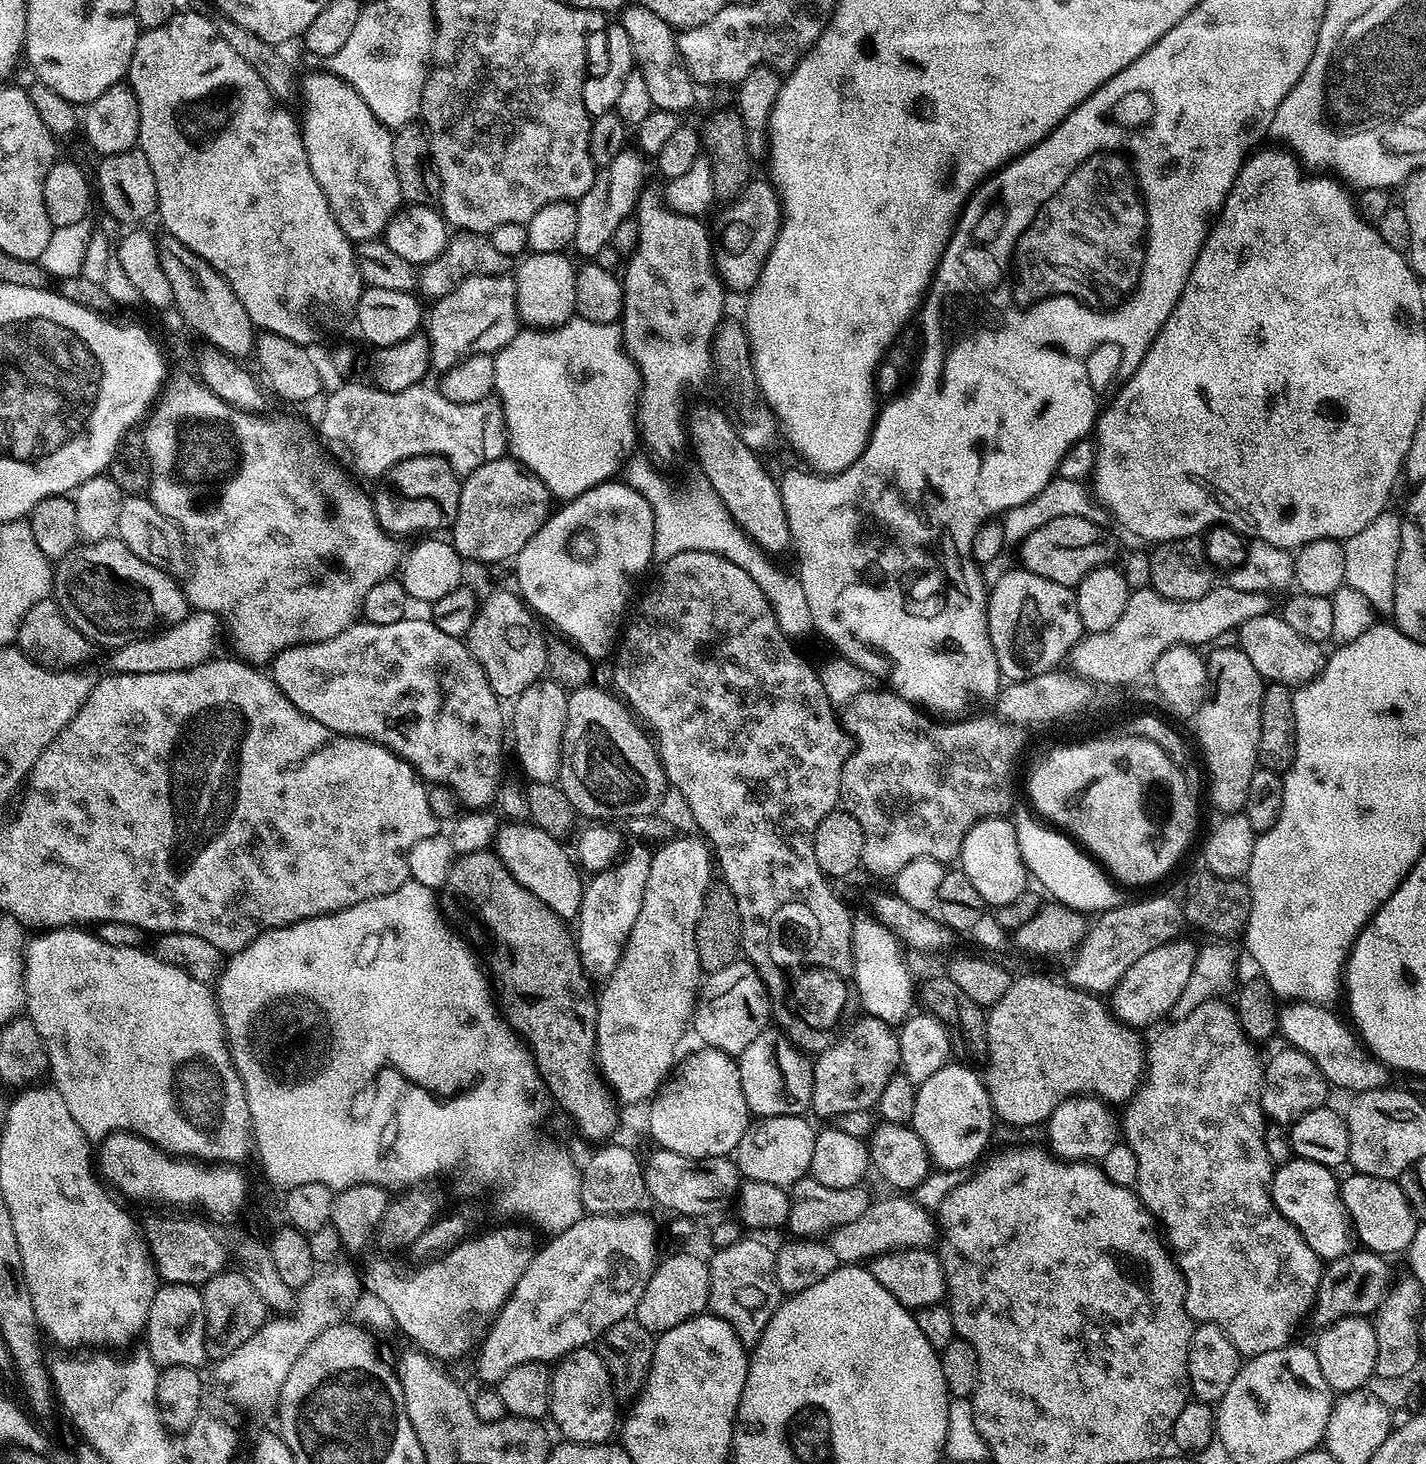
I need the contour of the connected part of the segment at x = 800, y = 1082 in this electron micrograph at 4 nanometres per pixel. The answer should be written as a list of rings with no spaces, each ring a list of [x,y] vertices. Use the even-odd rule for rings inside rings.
[[[769,1026],[738,1057],[742,1092],[751,1115],[804,1116],[812,1106],[813,1061],[801,1052],[783,1032]]]

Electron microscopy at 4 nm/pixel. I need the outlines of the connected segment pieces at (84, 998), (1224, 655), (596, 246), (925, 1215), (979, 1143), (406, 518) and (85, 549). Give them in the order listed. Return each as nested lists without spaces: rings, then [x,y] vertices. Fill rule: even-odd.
[[[80,926],[71,928],[49,928],[27,941],[24,946],[24,1002],[27,1019],[31,1020],[34,1030],[42,1038],[48,1051],[48,1072],[51,1083],[62,1094],[70,1118],[78,1122],[82,1134],[90,1142],[101,1142],[112,1132],[132,1132],[141,1136],[176,1158],[195,1158],[201,1162],[240,1162],[253,1147],[252,1119],[246,1102],[246,1090],[238,1070],[232,1065],[232,1053],[228,1050],[228,1041],[224,1034],[224,1023],[220,1017],[220,1005],[213,989],[207,984],[190,978],[184,970],[170,966],[157,959],[143,947],[119,948],[102,942],[99,935],[90,933]]]
[[[1240,647],[1214,649],[1207,653],[1208,661],[1208,697],[1202,702],[1194,717],[1196,740],[1204,751],[1204,764],[1208,767],[1208,796],[1220,814],[1240,814],[1246,806],[1246,794],[1250,794],[1250,778],[1254,778],[1260,755],[1258,738],[1260,737],[1260,719],[1262,718],[1262,698],[1266,681],[1254,670],[1250,658]]]
[[[630,150],[618,154],[614,162],[599,169],[596,174],[594,186],[576,204],[578,214],[578,230],[574,230],[574,242],[572,248],[580,258],[595,258],[602,246],[612,243],[614,230],[618,225],[629,219],[636,211],[636,204],[642,198],[640,192],[644,188],[644,164],[643,159],[636,160]]]
[[[890,1194],[882,1200],[871,1201],[854,1222],[831,1233],[829,1244],[839,1263],[863,1263],[882,1253],[902,1249],[931,1249],[939,1239],[939,1225],[933,1213],[904,1194]],[[934,1243],[934,1244],[933,1244]],[[933,1244],[933,1245],[932,1245]]]
[[[949,1062],[916,1089],[914,1114],[910,1126],[922,1138],[929,1159],[943,1171],[968,1170],[979,1158],[992,1136],[994,1113],[988,1097],[988,1085],[964,1062]]]
[[[415,456],[399,460],[377,483],[380,485],[377,486],[376,496],[372,500],[372,509],[376,512],[376,520],[380,523],[381,530],[393,538],[401,538],[400,536],[412,536],[415,532],[440,534],[443,533],[440,532],[443,528],[444,531],[451,529],[458,514],[461,483],[461,477],[440,456]]]
[[[109,538],[73,550],[54,568],[54,599],[64,617],[93,645],[101,644],[105,650],[121,648],[126,642],[134,642],[141,636],[157,630],[172,628],[190,615],[190,605],[183,587],[168,573],[142,562],[134,550],[130,550],[119,538]]]

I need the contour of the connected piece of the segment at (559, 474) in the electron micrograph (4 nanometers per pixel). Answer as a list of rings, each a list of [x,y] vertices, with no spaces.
[[[573,318],[556,328],[542,329],[524,326],[505,348],[501,348],[499,352],[495,353],[494,357],[494,382],[496,383],[494,392],[500,401],[501,410],[504,411],[506,448],[511,459],[516,460],[523,468],[527,468],[529,472],[535,474],[544,483],[552,497],[560,502],[573,500],[576,496],[585,494],[592,487],[621,475],[619,474],[620,467],[624,463],[627,465],[633,459],[631,456],[636,444],[638,448],[636,404],[640,401],[640,372],[636,369],[635,362],[628,357],[624,350],[624,335],[620,333],[619,323],[599,324]]]

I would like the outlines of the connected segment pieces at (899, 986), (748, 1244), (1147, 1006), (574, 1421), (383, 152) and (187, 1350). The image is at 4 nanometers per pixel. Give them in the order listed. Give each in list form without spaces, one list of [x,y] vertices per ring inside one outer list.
[[[879,918],[852,921],[852,953],[854,955],[854,992],[864,1003],[864,1012],[886,1022],[899,1026],[913,1011],[912,999],[917,999],[918,984],[912,981],[912,972],[904,961],[905,949],[900,937]]]
[[[741,1238],[734,1246],[715,1249],[711,1254],[708,1308],[711,1315],[730,1322],[744,1347],[751,1350],[762,1338],[762,1330],[766,1330],[770,1318],[774,1318],[782,1299],[776,1281],[776,1252],[760,1240]]]
[[[1184,939],[1170,940],[1147,951],[1126,970],[1126,974],[1122,974],[1120,983],[1110,993],[1110,1007],[1124,1024],[1137,1030],[1144,1030],[1147,1024],[1159,1025],[1159,1020],[1164,1015],[1167,1017],[1178,998],[1182,998],[1182,990],[1186,990],[1186,982],[1190,982],[1190,974],[1194,974],[1198,953],[1198,944]]]
[[[589,1346],[586,1348],[576,1348],[568,1356],[561,1356],[555,1367],[552,1368],[552,1406],[550,1409],[550,1420],[556,1423],[556,1428],[561,1432],[565,1441],[574,1444],[606,1444],[613,1439],[614,1433],[618,1428],[618,1416],[616,1420],[616,1407],[618,1407],[618,1401],[616,1393],[612,1386],[612,1379],[610,1374],[606,1370],[606,1362],[600,1357],[599,1351],[595,1347]]]
[[[321,70],[305,80],[303,77],[302,96],[308,99],[308,121],[302,124],[306,158],[314,178],[318,178],[318,186],[322,186],[322,194],[326,194],[326,202],[338,226],[342,226],[353,242],[375,241],[383,237],[392,217],[402,207],[398,174],[394,170],[393,133],[374,118],[370,106],[362,102],[360,95],[349,84],[331,73]]]
[[[161,1283],[154,1294],[154,1302],[150,1302],[150,1314],[142,1333],[143,1343],[146,1345],[150,1358],[156,1367],[166,1368],[194,1368],[199,1369],[203,1360],[209,1359],[204,1335],[206,1334],[206,1314],[204,1313],[204,1294],[199,1287],[189,1284]]]

